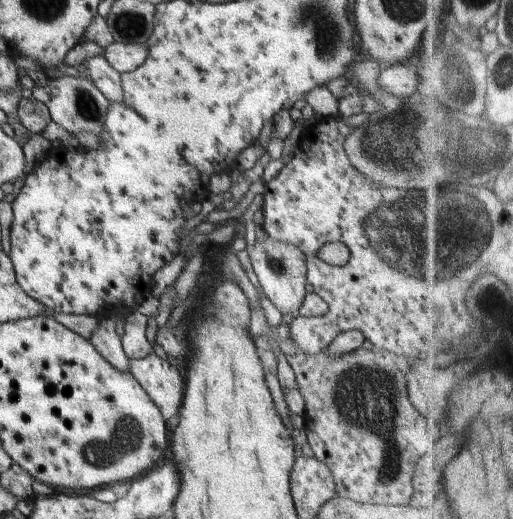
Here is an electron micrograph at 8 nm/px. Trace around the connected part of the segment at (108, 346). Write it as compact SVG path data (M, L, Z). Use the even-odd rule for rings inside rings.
M118 315L101 319L100 328L92 334L90 342L104 357L104 360L107 360L114 368L120 369L122 372L129 372L129 358L124 354L121 336L116 333L118 320L120 320Z

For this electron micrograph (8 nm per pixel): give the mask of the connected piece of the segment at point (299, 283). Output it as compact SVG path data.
M264 236L264 240L255 240L247 247L252 262L252 268L266 297L282 314L298 316L302 301L306 296L307 268L306 256L298 246L274 240L271 236Z

